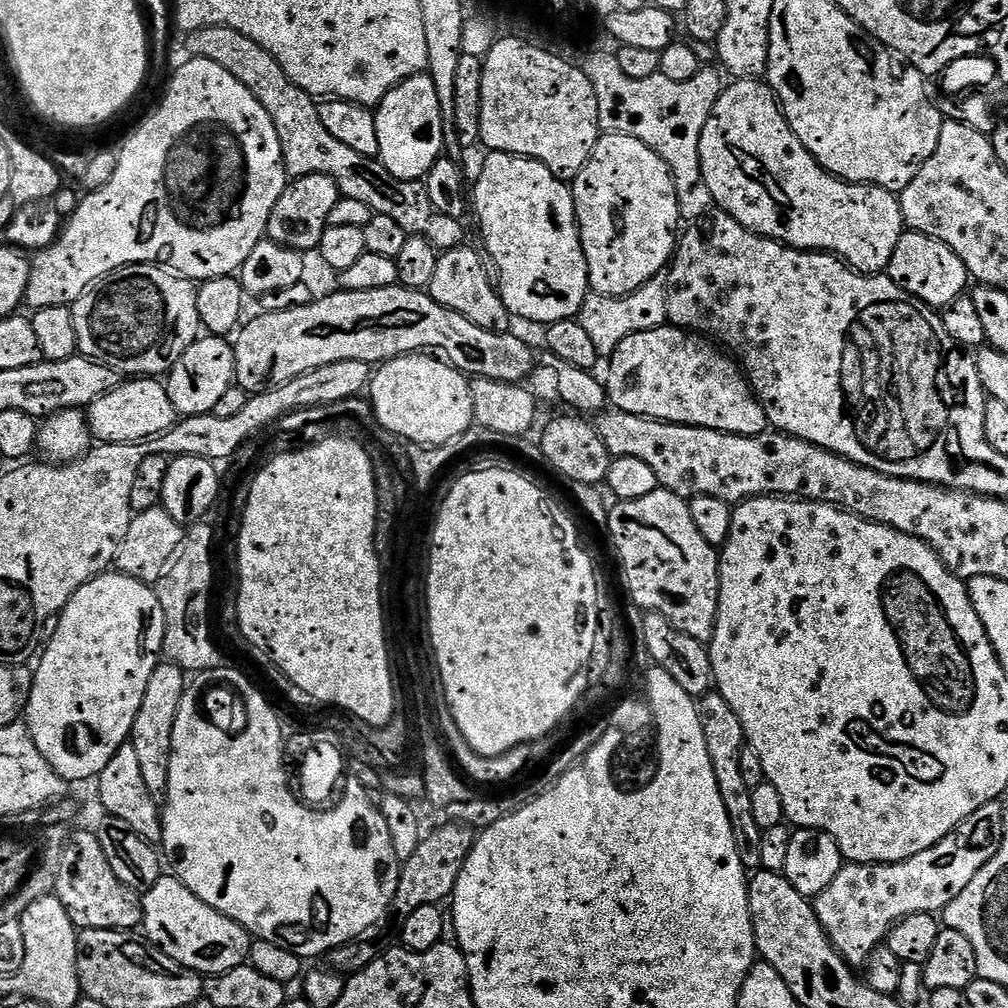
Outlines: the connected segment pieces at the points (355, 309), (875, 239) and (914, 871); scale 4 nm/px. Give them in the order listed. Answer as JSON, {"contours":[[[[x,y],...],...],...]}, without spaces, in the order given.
{"contours":[[[[394,287],[386,290],[362,290],[345,292],[335,290],[329,296],[313,299],[311,304],[282,310],[281,312],[260,312],[252,321],[245,323],[235,333],[236,350],[235,383],[246,393],[269,392],[310,370],[330,366],[334,362],[353,360],[379,366],[396,356],[413,354],[439,354],[452,367],[469,378],[492,380],[496,384],[519,385],[532,372],[532,352],[511,331],[491,332],[474,326],[462,314],[443,308],[434,302],[427,291],[415,288]]],[[[752,79],[737,80],[729,84],[729,88],[727,85],[721,91],[718,102],[714,106],[714,110],[702,130],[702,138],[700,139],[702,178],[706,178],[706,186],[712,195],[713,205],[719,211],[733,216],[742,227],[749,228],[752,232],[757,232],[759,236],[776,240],[779,244],[787,244],[789,248],[800,248],[803,252],[827,252],[833,256],[838,256],[849,268],[854,269],[855,272],[863,272],[865,274],[883,273],[894,254],[894,246],[898,246],[900,237],[906,231],[904,215],[900,209],[897,193],[888,192],[884,188],[876,188],[872,184],[849,184],[847,180],[840,180],[836,176],[831,176],[813,158],[810,150],[806,150],[806,146],[802,146],[802,142],[798,142],[798,134],[794,134],[794,130],[790,130],[788,119],[785,118],[784,111],[780,108],[776,97],[773,96],[772,90],[768,87],[767,83],[761,82],[759,79]]],[[[1000,800],[986,802],[970,818],[966,818],[946,838],[938,841],[930,850],[922,850],[922,854],[914,854],[914,858],[906,858],[902,862],[893,864],[854,864],[845,863],[838,870],[838,878],[822,890],[822,894],[815,897],[814,907],[824,933],[832,939],[832,945],[840,951],[840,956],[853,969],[860,970],[867,965],[871,954],[877,947],[883,945],[888,938],[888,932],[902,918],[919,912],[930,912],[933,914],[943,913],[945,906],[954,902],[970,882],[974,882],[974,874],[998,854],[1002,846],[1002,832],[1006,827],[1004,821],[1004,808]]]]}

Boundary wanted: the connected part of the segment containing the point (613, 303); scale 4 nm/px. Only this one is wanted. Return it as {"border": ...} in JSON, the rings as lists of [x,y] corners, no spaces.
{"border":[[[657,278],[646,282],[629,296],[597,296],[589,295],[584,305],[580,307],[579,322],[586,334],[594,341],[597,355],[610,358],[630,334],[642,334],[646,330],[663,328],[668,324],[666,310],[667,283]]]}

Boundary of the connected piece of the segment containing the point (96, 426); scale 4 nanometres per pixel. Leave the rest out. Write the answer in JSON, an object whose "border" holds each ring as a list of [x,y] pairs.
{"border":[[[156,378],[125,379],[114,390],[102,394],[102,398],[98,398],[93,404],[88,405],[86,415],[88,428],[100,444],[142,444],[155,440],[163,432],[172,429],[172,425],[178,420],[178,413],[175,406],[170,402],[167,387]]]}

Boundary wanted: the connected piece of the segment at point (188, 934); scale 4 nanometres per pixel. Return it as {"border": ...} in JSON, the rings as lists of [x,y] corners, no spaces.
{"border":[[[161,875],[160,881],[143,893],[144,919],[142,932],[151,943],[174,958],[183,968],[199,972],[201,977],[226,974],[249,963],[253,937],[241,924],[214,910],[195,896],[175,875]]]}

